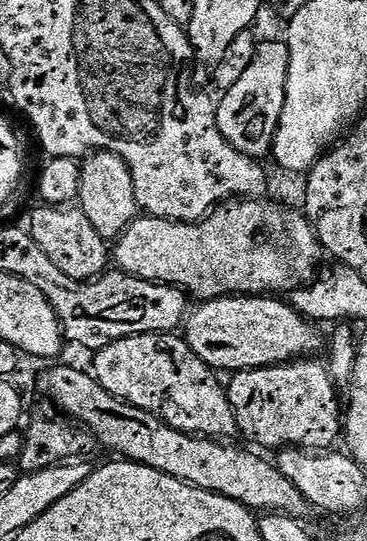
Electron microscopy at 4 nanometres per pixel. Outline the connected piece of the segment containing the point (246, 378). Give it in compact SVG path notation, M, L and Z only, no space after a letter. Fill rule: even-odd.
M305 357L302 359L297 359L295 363L280 363L276 367L256 367L253 371L238 371L231 376L232 384L229 382L227 384L226 390L228 392L228 400L230 405L234 409L236 414L236 426L238 428L239 434L245 435L252 444L257 448L260 447L276 447L275 449L287 449L289 447L298 447L301 449L328 449L333 446L332 443L336 438L341 438L342 435L342 395L340 395L336 390L338 390L338 384L335 379L333 379L331 373L328 372L327 366L323 362L315 363L315 358Z

